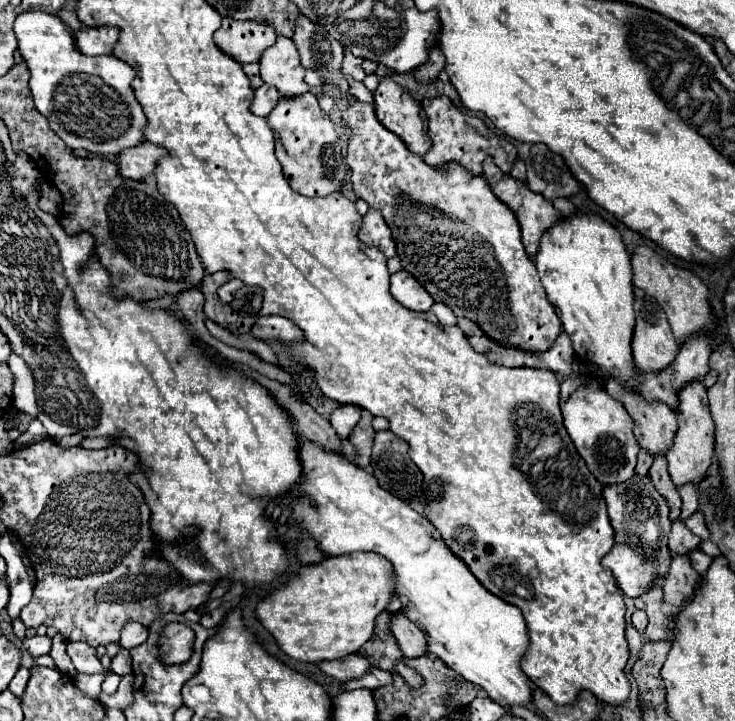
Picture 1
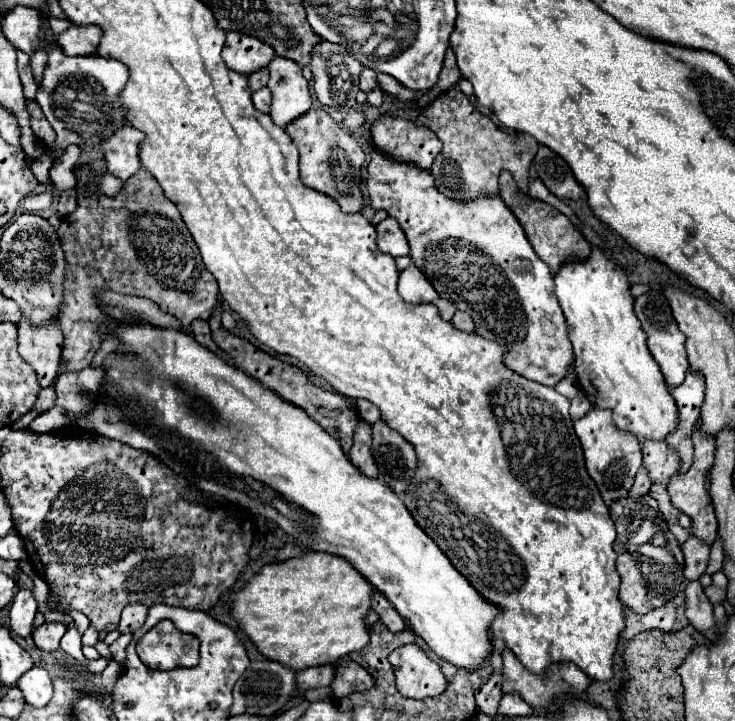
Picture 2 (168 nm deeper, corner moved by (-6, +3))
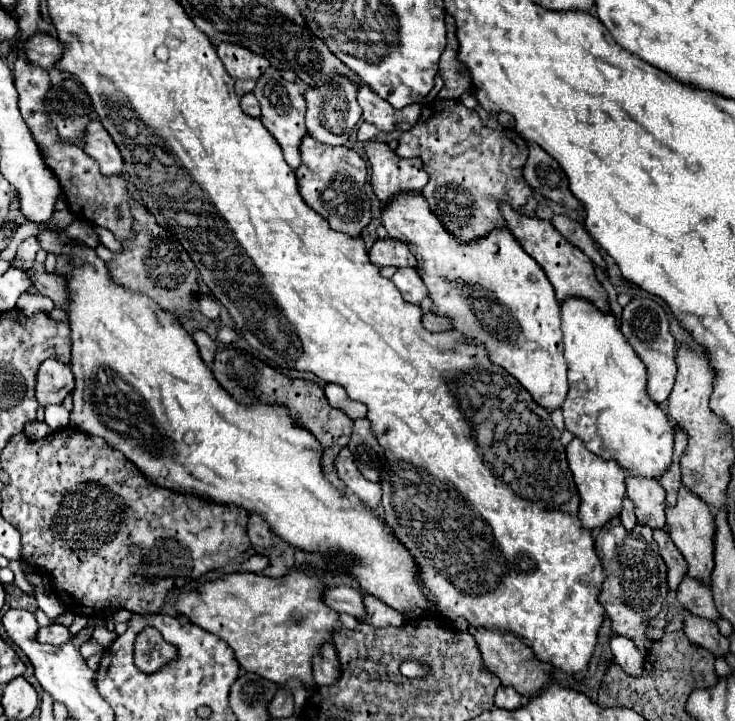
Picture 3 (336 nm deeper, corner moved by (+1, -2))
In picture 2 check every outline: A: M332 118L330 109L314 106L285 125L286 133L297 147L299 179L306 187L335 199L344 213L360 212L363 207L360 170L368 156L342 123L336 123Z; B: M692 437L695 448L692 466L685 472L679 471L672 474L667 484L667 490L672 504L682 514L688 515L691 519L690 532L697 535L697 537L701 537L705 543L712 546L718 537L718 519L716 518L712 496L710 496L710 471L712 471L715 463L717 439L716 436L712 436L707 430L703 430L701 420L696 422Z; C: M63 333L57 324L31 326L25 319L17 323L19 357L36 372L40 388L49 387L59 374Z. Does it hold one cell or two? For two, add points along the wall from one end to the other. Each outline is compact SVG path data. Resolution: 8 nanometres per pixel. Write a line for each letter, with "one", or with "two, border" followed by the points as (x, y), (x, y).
A: one
B: one
C: one

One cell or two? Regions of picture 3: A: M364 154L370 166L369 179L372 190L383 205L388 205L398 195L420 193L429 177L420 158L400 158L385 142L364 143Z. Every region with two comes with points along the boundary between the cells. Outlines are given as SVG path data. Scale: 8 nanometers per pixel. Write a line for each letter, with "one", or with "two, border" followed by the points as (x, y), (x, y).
A: one

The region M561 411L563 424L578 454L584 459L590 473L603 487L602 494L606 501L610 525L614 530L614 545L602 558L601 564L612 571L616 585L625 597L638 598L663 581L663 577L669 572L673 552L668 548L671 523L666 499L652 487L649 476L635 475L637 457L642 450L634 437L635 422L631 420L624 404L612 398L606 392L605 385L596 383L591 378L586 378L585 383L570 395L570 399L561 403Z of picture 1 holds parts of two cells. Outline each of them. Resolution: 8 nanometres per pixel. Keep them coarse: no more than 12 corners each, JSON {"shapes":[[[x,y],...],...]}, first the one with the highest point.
{"shapes":[[[591,378],[561,403],[563,424],[602,487],[634,477],[624,404]],[[649,476],[603,487],[625,597],[669,572],[666,499]]]}

